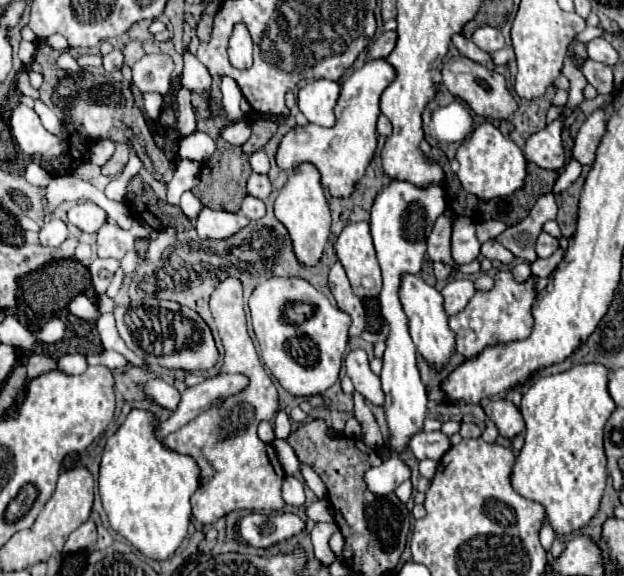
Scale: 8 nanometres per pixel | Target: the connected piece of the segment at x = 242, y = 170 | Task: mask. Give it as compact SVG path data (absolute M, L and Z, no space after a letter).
M230 145L224 157L216 161L214 169L210 169L206 163L202 165L200 185L194 189L194 193L202 205L210 209L238 211L240 201L246 195L246 179L250 173L252 169L248 155L242 153L240 147Z

